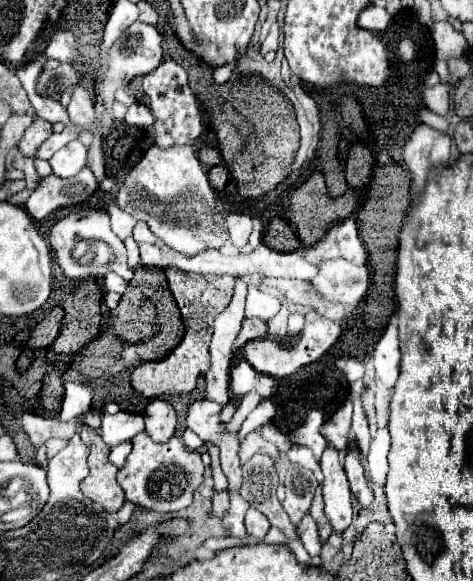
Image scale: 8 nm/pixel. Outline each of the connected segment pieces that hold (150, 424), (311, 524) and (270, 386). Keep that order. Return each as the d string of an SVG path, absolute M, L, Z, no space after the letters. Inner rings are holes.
M155 400L147 406L145 412L145 428L151 440L167 442L175 434L175 410L167 400Z
M307 514L305 520L299 522L297 526L297 534L305 546L305 550L309 552L309 556L317 556L321 552L321 542L319 542L319 534L317 534L317 524L315 520Z
M241 360L231 368L231 384L229 384L229 396L243 396L251 390L259 392L263 398L269 398L275 394L277 380L257 372L249 362Z

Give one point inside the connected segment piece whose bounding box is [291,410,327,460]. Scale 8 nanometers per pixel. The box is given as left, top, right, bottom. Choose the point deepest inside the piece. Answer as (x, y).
(308, 434)

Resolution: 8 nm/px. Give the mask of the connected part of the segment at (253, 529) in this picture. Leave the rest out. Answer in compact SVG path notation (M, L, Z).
M249 508L247 516L245 516L245 526L247 526L249 536L255 536L255 538L263 540L265 534L267 534L267 530L269 530L269 520L259 510Z

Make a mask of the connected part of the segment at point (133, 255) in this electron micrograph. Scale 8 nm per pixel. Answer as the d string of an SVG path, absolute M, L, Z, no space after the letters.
M127 238L127 240L125 240L125 246L127 246L127 262L129 262L129 266L131 266L131 268L141 266L141 260L139 260L139 248L137 248L135 240L133 240L133 238Z

